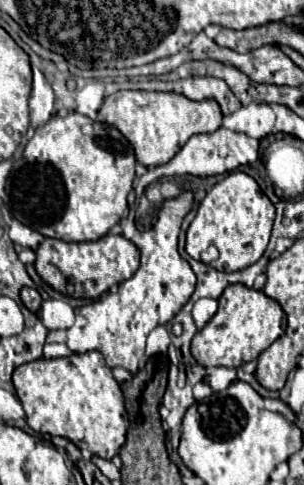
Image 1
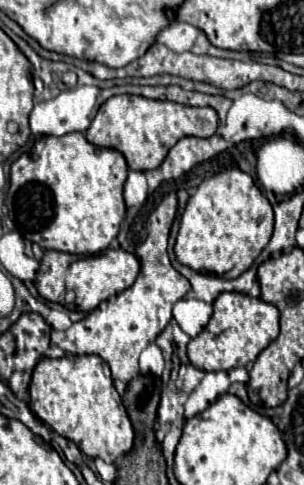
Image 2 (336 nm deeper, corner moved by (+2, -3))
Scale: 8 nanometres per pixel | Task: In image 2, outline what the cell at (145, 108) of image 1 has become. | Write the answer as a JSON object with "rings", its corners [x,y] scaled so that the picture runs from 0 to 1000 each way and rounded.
{"rings":[[[405,194],[405,198],[372,198],[332,214],[280,280],[306,301],[372,305],[398,313],[431,351],[477,355],[516,346],[582,289],[609,280],[648,280],[648,285],[701,280],[714,268],[714,247],[720,243],[701,223],[635,223],[582,210]]]}

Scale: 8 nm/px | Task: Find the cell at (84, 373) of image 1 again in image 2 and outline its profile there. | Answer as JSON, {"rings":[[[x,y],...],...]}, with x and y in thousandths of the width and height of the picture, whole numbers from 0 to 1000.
{"rings":[[[326,734],[141,738],[95,792],[102,845],[194,899],[240,907],[280,940],[378,953],[438,920],[438,878],[385,812],[365,763]]]}

